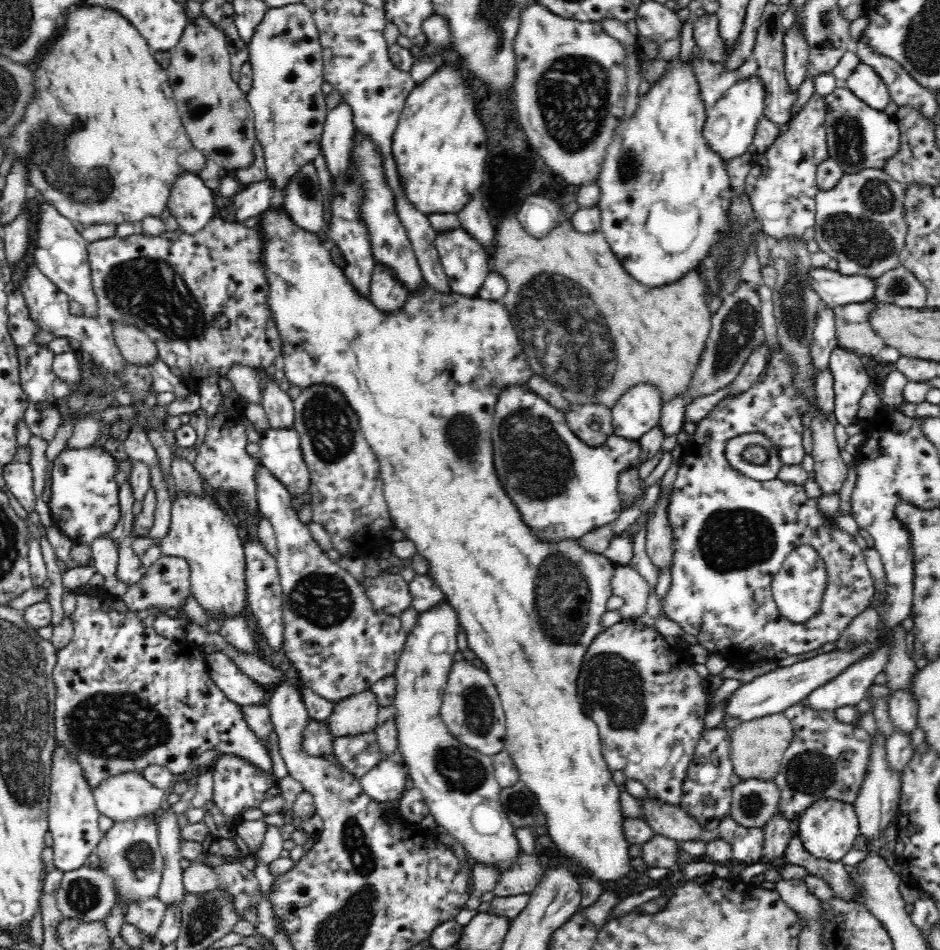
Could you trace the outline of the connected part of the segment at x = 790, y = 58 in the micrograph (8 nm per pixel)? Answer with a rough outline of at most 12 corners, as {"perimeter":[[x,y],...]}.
{"perimeter":[[795,19],[785,31],[784,77],[790,93],[806,78],[807,48]]}

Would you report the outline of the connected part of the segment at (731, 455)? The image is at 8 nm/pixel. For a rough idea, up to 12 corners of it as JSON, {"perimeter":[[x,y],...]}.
{"perimeter":[[765,432],[726,440],[730,466],[753,481],[778,478],[785,462]]}

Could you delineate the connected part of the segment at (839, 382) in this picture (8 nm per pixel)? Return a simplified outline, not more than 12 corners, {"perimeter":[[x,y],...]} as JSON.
{"perimeter":[[837,347],[835,376],[835,417],[858,422],[870,384],[858,356]]}

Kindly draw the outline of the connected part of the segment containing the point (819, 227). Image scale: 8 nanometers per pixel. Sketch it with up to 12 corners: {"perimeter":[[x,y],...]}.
{"perimeter":[[882,167],[816,191],[812,240],[839,274],[899,268],[903,183]]}

